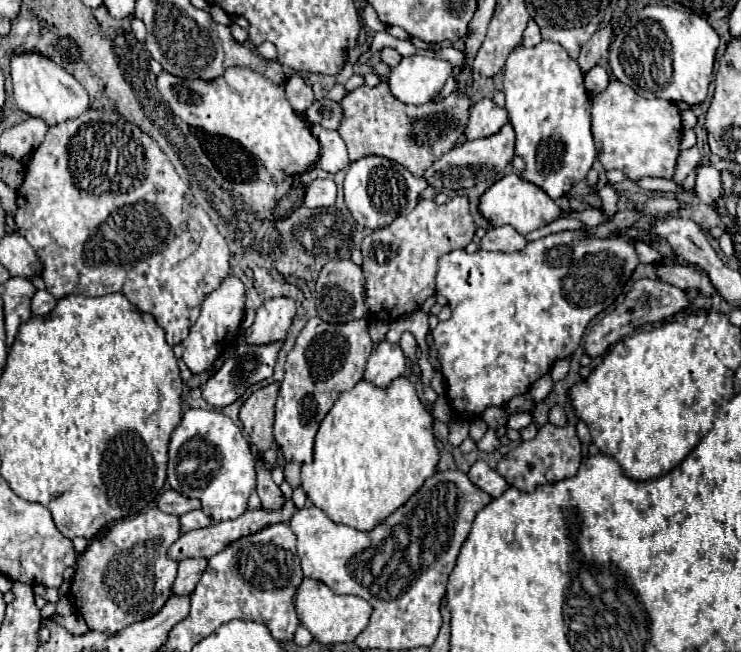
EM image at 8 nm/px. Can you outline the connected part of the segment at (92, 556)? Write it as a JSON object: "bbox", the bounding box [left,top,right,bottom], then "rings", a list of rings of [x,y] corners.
{"bbox":[71,508,179,634],"rings":[[[151,508],[145,514],[117,520],[103,536],[89,542],[77,562],[77,574],[71,584],[75,608],[85,618],[89,630],[115,634],[129,624],[155,616],[165,606],[179,564],[167,556],[167,548],[179,536],[179,516]]]}

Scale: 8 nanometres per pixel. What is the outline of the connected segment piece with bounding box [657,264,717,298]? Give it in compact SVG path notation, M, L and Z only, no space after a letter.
M657 266L657 274L663 282L669 282L681 290L697 290L699 294L711 298L717 290L711 284L705 272L699 272L695 266Z

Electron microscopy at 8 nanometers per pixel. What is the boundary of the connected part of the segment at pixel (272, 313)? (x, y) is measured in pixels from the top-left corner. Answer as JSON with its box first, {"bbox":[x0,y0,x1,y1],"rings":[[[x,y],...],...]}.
{"bbox":[245,296,297,344],"rings":[[[285,296],[269,298],[257,308],[255,322],[245,330],[245,340],[249,344],[269,344],[275,340],[283,340],[293,324],[297,314],[295,300]]]}

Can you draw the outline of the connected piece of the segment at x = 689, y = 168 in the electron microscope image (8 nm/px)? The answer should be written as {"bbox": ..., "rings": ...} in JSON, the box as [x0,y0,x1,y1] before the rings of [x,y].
{"bbox":[673,146,701,182],"rings":[[[693,146],[693,148],[689,148],[689,150],[683,150],[683,152],[679,154],[679,158],[677,158],[677,168],[675,168],[673,180],[675,180],[675,182],[683,182],[685,176],[687,176],[689,172],[693,172],[699,162],[701,162],[701,154],[699,154],[697,146]]]}

